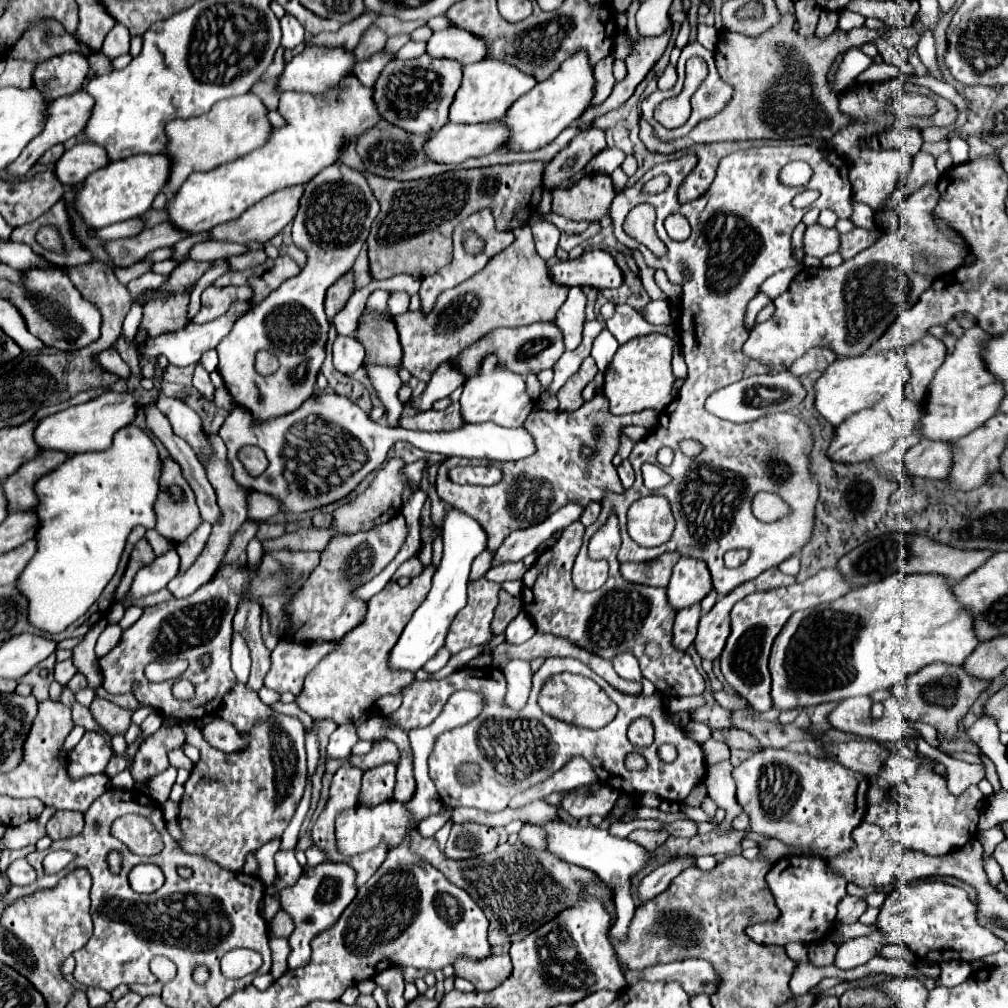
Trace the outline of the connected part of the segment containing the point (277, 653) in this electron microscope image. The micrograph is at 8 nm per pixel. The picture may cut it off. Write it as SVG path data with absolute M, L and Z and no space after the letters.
M278 641L272 651L272 669L268 671L264 685L274 689L276 693L290 691L294 695L300 693L304 677L316 667L320 657L328 653L330 643L324 645L302 645L296 641Z

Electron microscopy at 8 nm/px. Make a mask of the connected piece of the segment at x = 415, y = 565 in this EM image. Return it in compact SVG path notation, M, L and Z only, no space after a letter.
M412 557L399 566L391 580L395 581L397 578L406 575L407 577L413 578L420 575L422 571L423 565L421 561L418 557Z

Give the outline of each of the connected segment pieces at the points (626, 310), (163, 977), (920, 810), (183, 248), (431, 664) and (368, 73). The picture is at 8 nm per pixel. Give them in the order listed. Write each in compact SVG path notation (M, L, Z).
M616 305L614 315L610 319L606 319L606 329L610 329L610 333L618 339L620 345L626 343L626 341L630 341L632 337L648 335L652 331L668 333L668 335L672 335L672 339L678 339L674 325L666 325L666 327L648 325L630 305Z
M161 956L152 959L150 970L163 984L172 980L176 975L176 966L170 960Z
M918 765L916 775L910 781L900 783L896 791L902 799L902 809L894 809L894 815L878 815L878 805L872 805L864 817L868 823L884 823L882 831L888 839L928 855L946 855L954 847L964 847L972 841L984 801L984 795L976 785L970 787L970 793L962 793L958 799L946 793L946 781L942 777L926 765Z
M202 232L199 234L194 234L190 237L187 237L186 239L183 239L182 241L179 241L174 245L174 253L171 257L173 261L176 261L177 263L181 263L185 260L187 257L188 251L191 249L192 246L194 246L195 243L198 243L200 241L207 241L209 239L209 233L208 232Z
M442 647L442 649L440 649L440 653L436 653L436 655L434 655L434 657L432 657L432 659L430 659L422 669L424 669L424 671L428 671L428 673L434 673L434 671L442 669L442 667L448 663L448 659L450 659L450 653Z
M380 49L378 53L374 53L374 57L366 59L366 61L360 61L356 67L354 67L354 75L362 81L362 85L366 87L372 87L376 83L376 79L380 77L378 73L396 57L396 53L388 53L384 49Z

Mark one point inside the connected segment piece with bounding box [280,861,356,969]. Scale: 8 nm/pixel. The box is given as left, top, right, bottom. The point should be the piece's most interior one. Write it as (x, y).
(320, 895)

